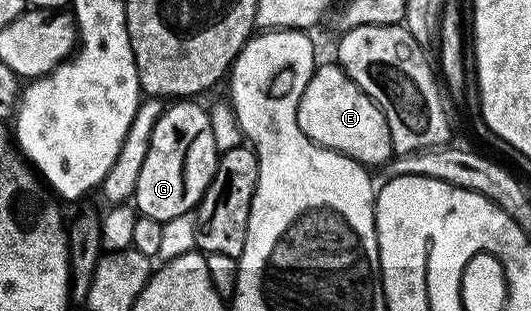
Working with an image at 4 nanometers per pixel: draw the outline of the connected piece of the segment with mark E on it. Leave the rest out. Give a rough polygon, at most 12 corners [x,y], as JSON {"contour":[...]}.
{"contour":[[339,63],[298,102],[306,138],[365,166],[392,159],[378,105]]}

